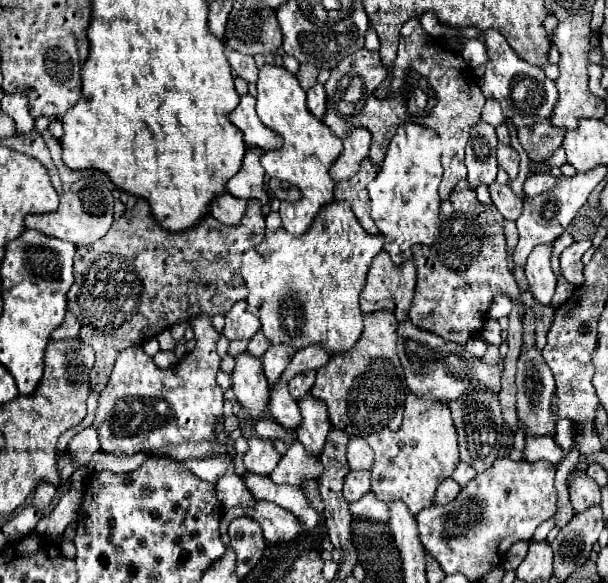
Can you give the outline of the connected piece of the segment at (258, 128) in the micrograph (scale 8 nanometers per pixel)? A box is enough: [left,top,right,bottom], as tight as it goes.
[228,94,282,150]

